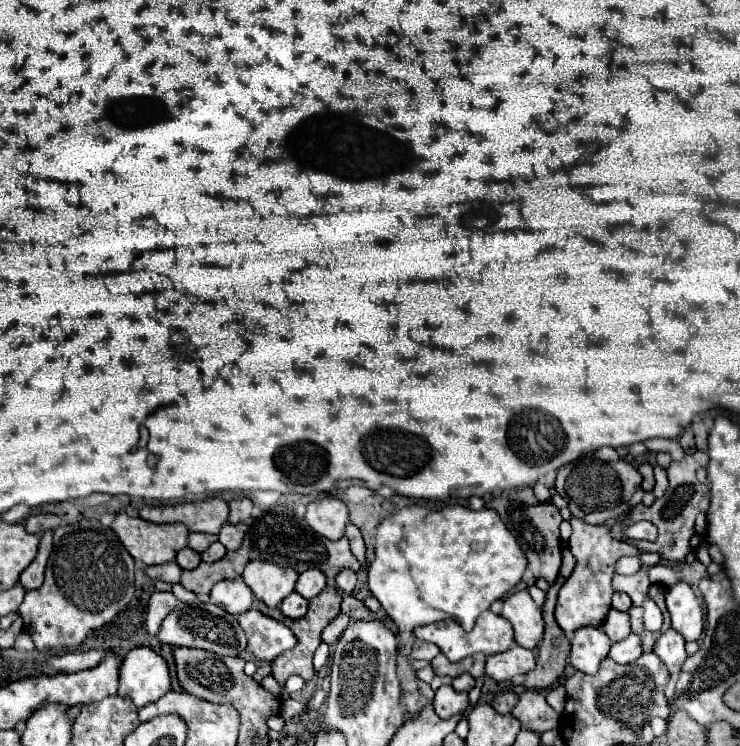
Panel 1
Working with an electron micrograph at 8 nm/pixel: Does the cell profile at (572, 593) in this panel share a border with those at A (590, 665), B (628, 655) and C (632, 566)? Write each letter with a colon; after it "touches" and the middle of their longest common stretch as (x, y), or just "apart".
A: touches (585, 627)
B: apart
C: touches (623, 557)

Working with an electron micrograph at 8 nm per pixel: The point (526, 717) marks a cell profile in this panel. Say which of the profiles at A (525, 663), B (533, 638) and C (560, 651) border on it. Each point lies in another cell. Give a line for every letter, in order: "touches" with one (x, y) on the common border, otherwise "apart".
A: apart
B: apart
C: touches (534, 689)

